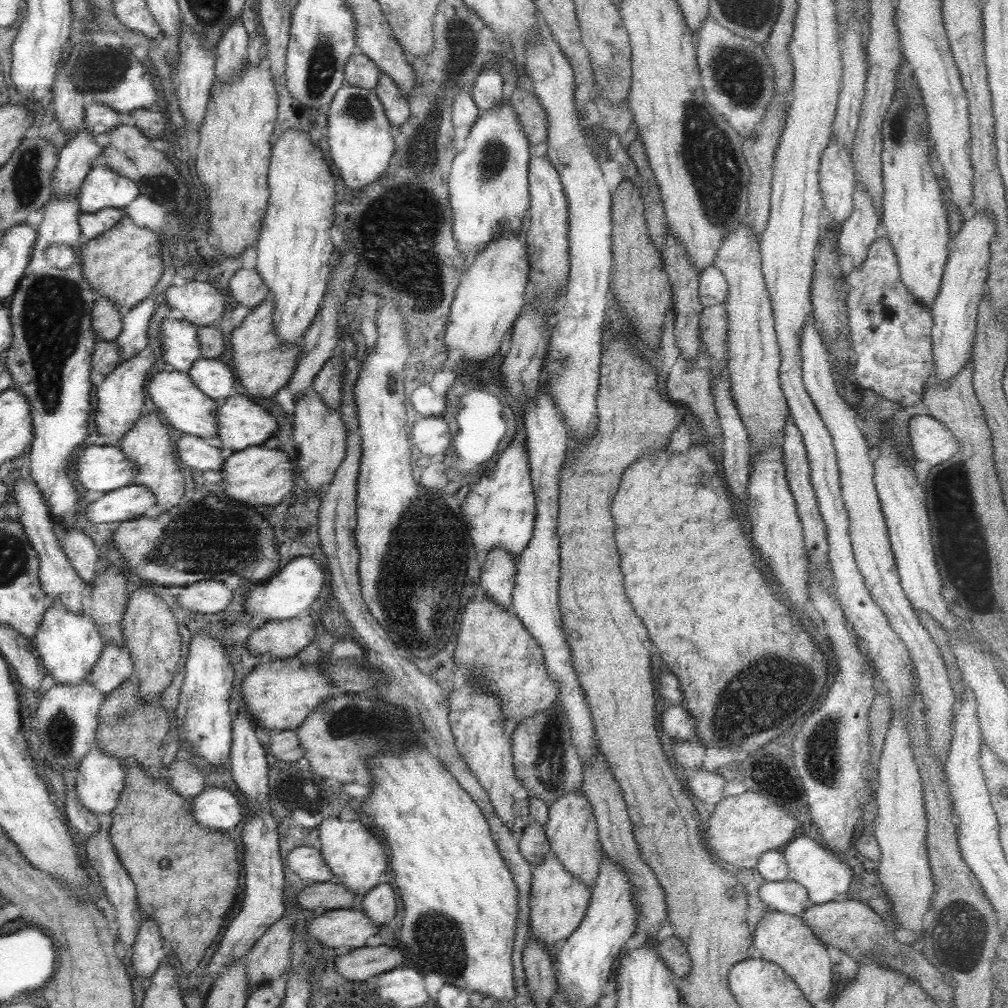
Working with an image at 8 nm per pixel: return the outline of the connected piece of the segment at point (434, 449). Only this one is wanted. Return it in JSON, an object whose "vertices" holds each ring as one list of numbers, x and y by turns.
{"vertices":[[421,418,411,426,408,433,409,442,423,456,441,454,451,442,447,428,448,426,443,420]]}

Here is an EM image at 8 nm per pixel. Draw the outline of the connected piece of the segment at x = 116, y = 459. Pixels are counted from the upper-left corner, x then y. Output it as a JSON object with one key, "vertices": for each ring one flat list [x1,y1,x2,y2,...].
{"vertices":[[87,445,73,462,75,480,91,492,109,491,131,484,136,466,118,449,117,445]]}

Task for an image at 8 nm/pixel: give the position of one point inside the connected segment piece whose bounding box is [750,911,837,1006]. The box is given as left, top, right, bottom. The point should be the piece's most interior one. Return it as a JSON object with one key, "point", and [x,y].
{"point":[785,940]}

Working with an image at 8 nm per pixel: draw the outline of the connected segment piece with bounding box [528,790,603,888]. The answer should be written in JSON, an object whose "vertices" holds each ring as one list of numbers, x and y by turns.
{"vertices":[[568,792,561,798,555,798,549,806,541,802,541,799,534,796,528,797,529,819,544,827,544,835,550,848,550,854,556,856,556,859,585,886,591,887,593,880,597,878,600,858,602,852,596,835,596,824,591,811,591,805,587,799,580,793]]}

